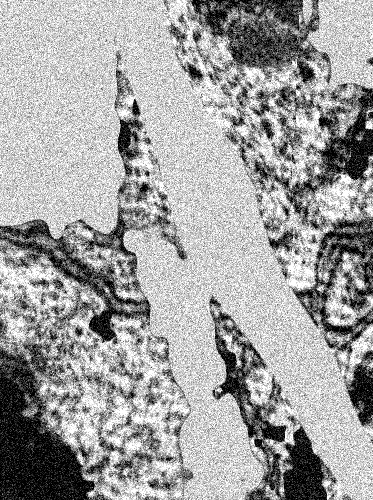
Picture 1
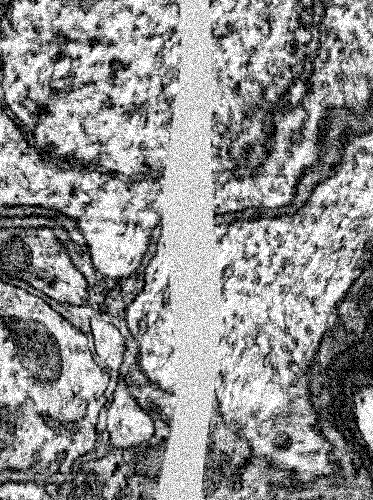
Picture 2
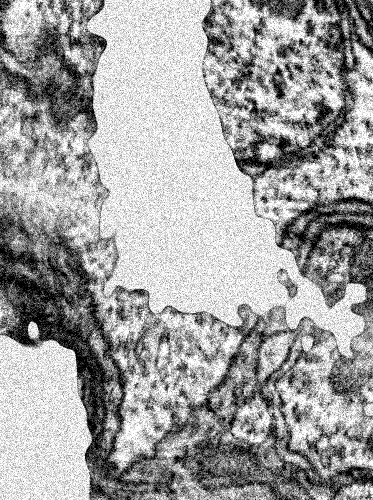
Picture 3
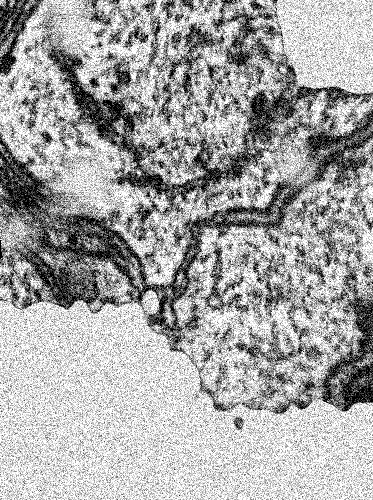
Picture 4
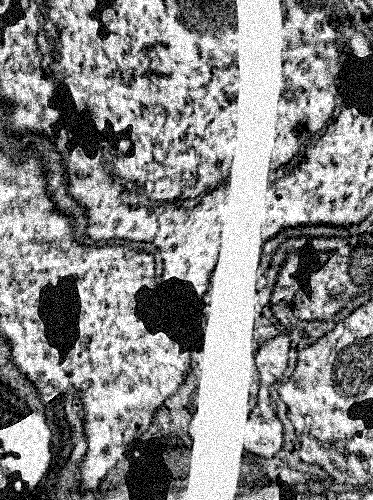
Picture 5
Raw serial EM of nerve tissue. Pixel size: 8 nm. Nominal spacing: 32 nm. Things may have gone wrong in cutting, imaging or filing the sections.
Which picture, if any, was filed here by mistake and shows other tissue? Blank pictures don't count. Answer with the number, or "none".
none

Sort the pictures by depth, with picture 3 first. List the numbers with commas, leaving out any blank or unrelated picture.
3, 5, 2, 1, 4

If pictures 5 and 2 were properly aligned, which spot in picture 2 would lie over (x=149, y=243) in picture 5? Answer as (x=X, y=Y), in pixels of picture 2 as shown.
(x=220, y=212)

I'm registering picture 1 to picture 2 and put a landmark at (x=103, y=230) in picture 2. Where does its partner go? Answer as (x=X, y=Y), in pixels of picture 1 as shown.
(x=303, y=245)

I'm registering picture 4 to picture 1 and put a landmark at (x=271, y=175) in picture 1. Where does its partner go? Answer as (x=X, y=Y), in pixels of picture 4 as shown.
(x=180, y=89)

